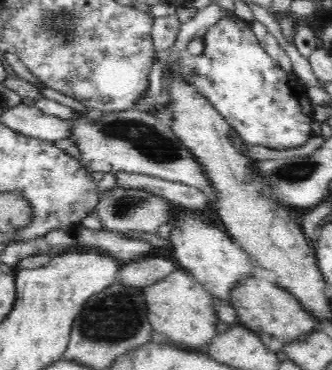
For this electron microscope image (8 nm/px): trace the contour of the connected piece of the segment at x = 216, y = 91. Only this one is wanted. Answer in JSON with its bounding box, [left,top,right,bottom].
[179,17,313,151]

